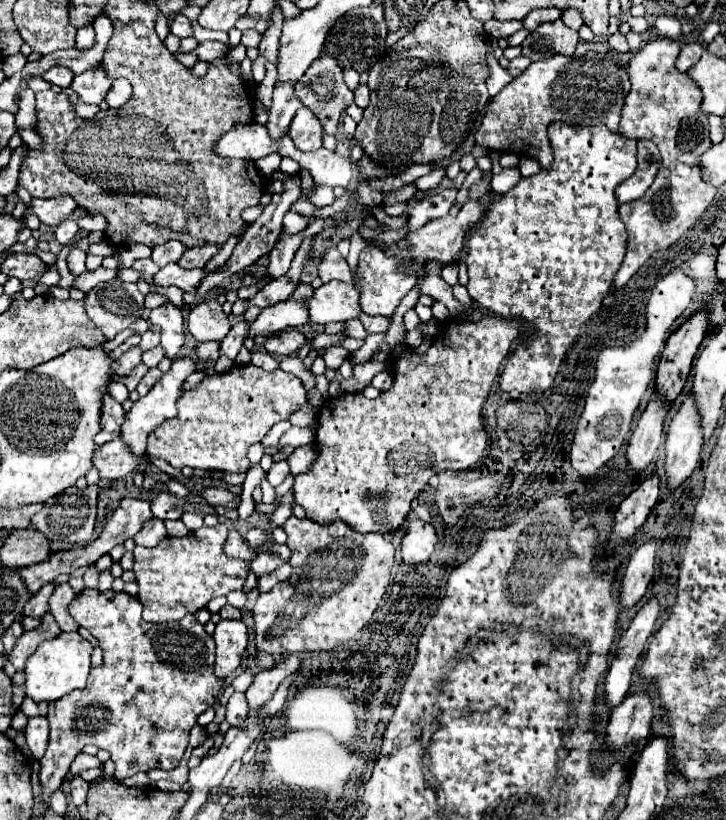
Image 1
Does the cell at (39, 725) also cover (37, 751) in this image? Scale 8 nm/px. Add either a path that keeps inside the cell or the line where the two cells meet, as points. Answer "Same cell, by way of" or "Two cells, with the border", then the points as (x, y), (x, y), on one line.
Same cell, by way of (41, 735)

